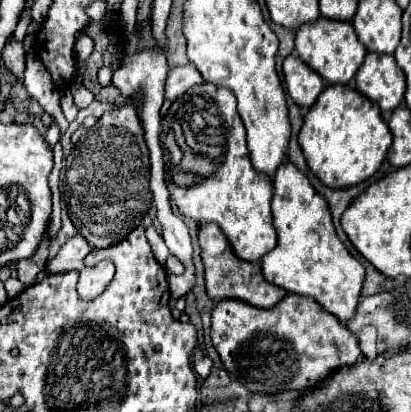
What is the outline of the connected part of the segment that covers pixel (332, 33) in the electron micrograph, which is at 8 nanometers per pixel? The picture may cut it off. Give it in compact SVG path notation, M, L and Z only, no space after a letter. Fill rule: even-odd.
M322 16L314 22L298 26L294 42L296 42L296 54L328 84L348 84L366 56L366 48L358 42L352 22L338 22Z

